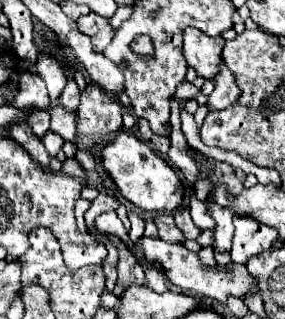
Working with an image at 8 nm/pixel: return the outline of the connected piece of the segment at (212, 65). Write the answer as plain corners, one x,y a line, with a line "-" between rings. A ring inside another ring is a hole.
194,28
186,30
184,56
188,64
196,70
196,74
202,76
204,80
214,80
218,76
220,62
222,62
222,48
224,48
222,36
210,38
200,30

